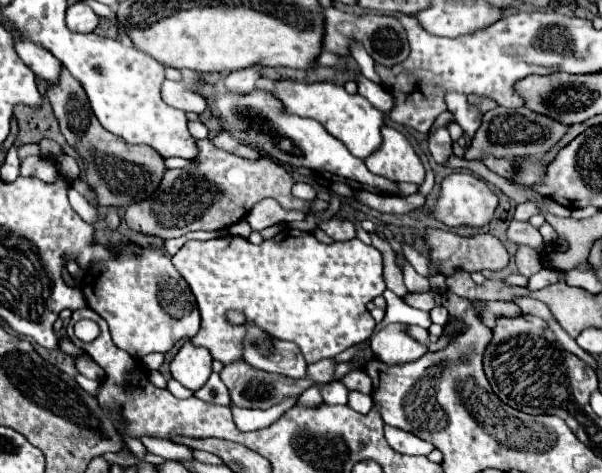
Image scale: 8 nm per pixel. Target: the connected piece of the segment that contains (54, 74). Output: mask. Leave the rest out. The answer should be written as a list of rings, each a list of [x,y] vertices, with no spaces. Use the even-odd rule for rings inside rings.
[[[21,41],[21,43],[17,43],[17,53],[25,61],[25,65],[39,79],[45,79],[49,85],[59,81],[61,63],[47,49],[43,49],[43,47],[39,47],[39,45],[31,43],[31,41]]]

